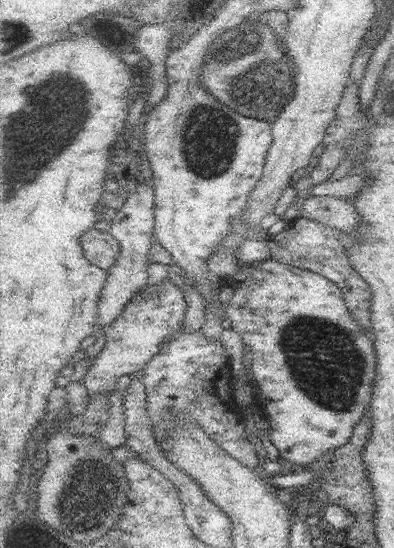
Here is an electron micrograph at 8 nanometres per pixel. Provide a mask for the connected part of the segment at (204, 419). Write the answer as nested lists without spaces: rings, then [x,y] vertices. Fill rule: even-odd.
[[[200,331],[180,332],[172,338],[167,347],[148,364],[144,375],[153,429],[156,438],[162,442],[168,438],[168,428],[173,417],[171,411],[191,415],[232,456],[256,469],[261,456],[256,451],[256,445],[248,441],[246,436],[248,427],[245,427],[245,422],[248,417],[234,398],[236,377],[232,376],[230,359],[230,351],[220,338],[208,337]]]

